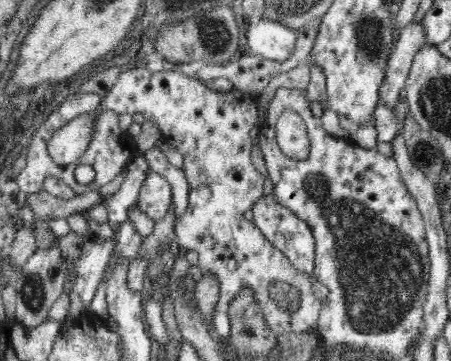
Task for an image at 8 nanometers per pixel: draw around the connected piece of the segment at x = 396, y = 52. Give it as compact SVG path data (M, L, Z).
M412 20L400 30L400 36L390 50L385 77L382 79L381 88L378 89L379 102L388 108L396 108L415 54L424 45L428 45L423 28L423 21L416 23Z

